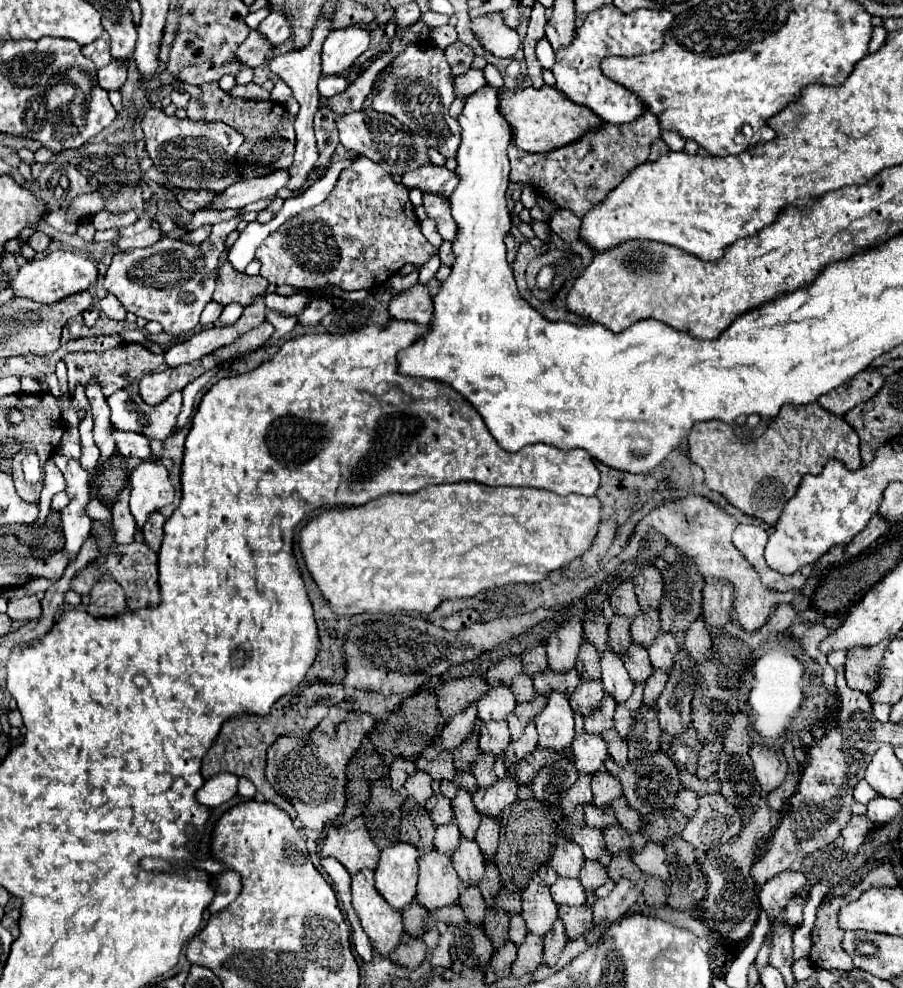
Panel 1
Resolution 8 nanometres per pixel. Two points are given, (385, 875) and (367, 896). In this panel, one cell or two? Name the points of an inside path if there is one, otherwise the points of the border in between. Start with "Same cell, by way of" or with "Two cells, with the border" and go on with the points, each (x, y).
Two cells, with the border (374, 871), (375, 889), (394, 910), (401, 912)

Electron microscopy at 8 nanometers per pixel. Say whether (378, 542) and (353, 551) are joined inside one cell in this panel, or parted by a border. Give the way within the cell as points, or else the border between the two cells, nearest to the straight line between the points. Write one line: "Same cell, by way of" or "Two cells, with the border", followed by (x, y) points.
Same cell, by way of (366, 547)

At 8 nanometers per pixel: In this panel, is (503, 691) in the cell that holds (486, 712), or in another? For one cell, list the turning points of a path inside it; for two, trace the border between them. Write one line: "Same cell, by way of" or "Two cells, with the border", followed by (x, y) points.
Same cell, by way of (492, 702)

